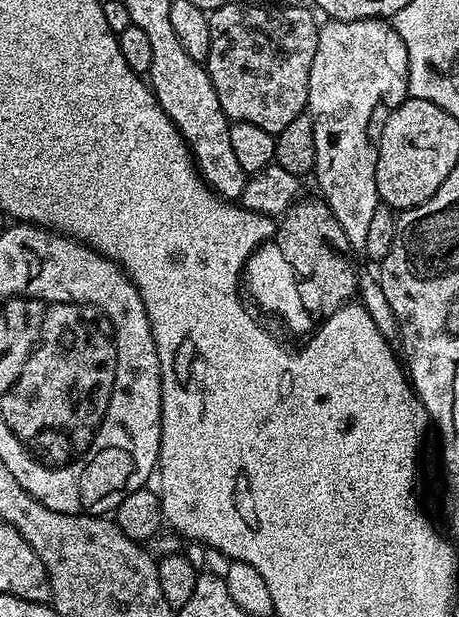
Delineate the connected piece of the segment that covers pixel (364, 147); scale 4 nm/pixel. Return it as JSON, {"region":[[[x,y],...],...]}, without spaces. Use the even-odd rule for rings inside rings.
{"region":[[[367,19],[364,21],[336,21],[327,20],[318,31],[318,42],[316,43],[316,59],[312,59],[312,71],[308,75],[308,103],[306,108],[308,116],[312,118],[314,128],[314,138],[316,139],[316,163],[314,164],[313,180],[318,180],[318,189],[321,200],[332,211],[336,223],[340,223],[340,231],[344,231],[346,244],[351,250],[365,250],[368,243],[368,230],[372,223],[372,215],[376,215],[376,207],[380,204],[378,199],[378,188],[376,187],[376,159],[378,158],[378,146],[375,138],[370,137],[370,120],[374,117],[374,112],[378,109],[378,104],[383,101],[387,110],[395,109],[397,105],[407,100],[409,94],[409,59],[408,51],[401,41],[400,35],[394,29],[393,24],[386,19]]]}

